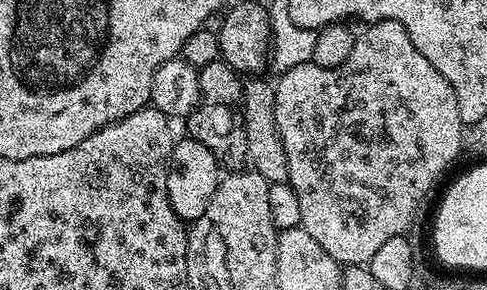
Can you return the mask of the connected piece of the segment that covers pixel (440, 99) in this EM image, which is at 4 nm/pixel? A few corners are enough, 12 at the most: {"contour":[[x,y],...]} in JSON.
{"contour":[[395,20],[276,79],[301,227],[342,267],[461,154]]}

